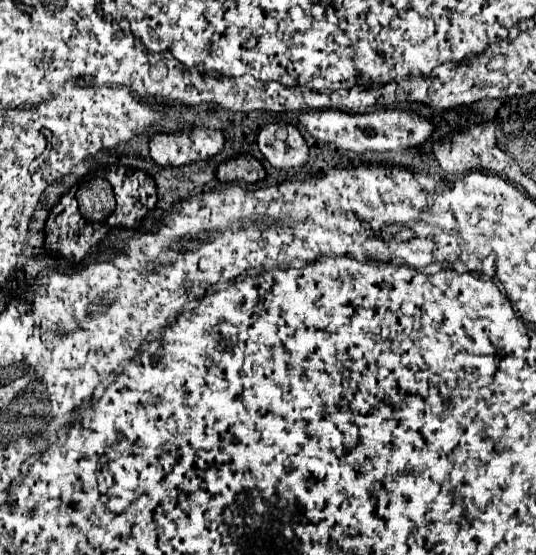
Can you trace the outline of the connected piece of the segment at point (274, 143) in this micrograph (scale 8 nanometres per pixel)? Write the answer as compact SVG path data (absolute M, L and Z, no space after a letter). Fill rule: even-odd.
M267 125L259 131L257 143L259 143L261 153L277 169L303 167L309 161L309 147L305 139L301 137L299 129L295 125L283 127L287 131L283 139L277 135L279 129L281 125Z

